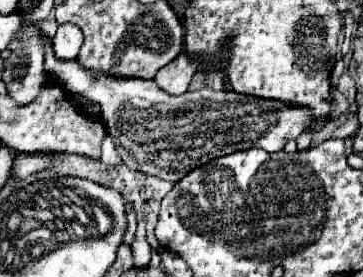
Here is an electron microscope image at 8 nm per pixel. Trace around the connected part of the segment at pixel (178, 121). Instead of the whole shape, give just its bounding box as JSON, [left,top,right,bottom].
[41,33,315,183]

